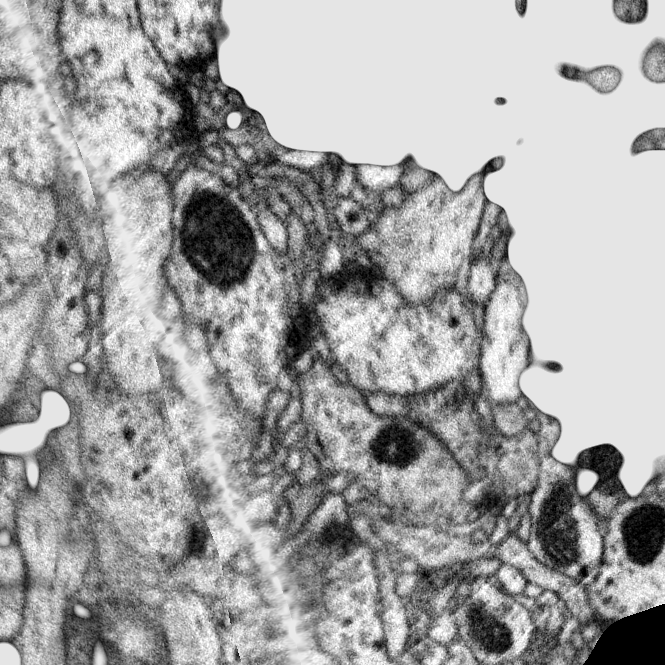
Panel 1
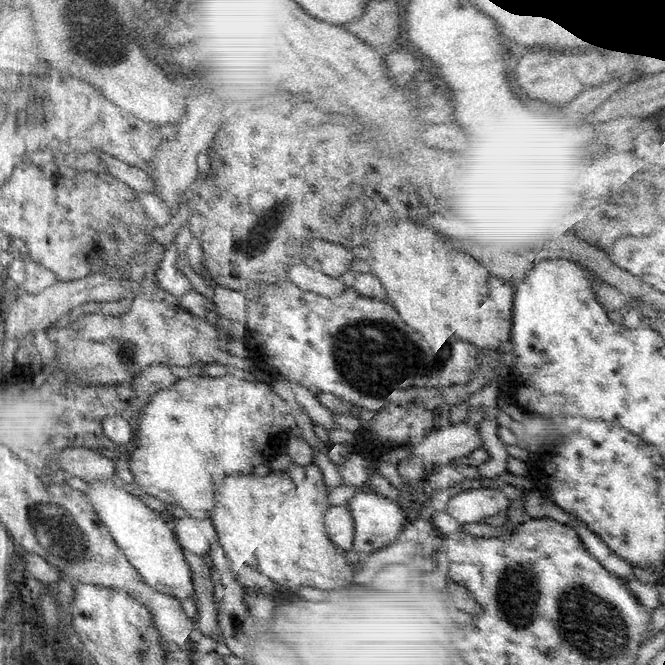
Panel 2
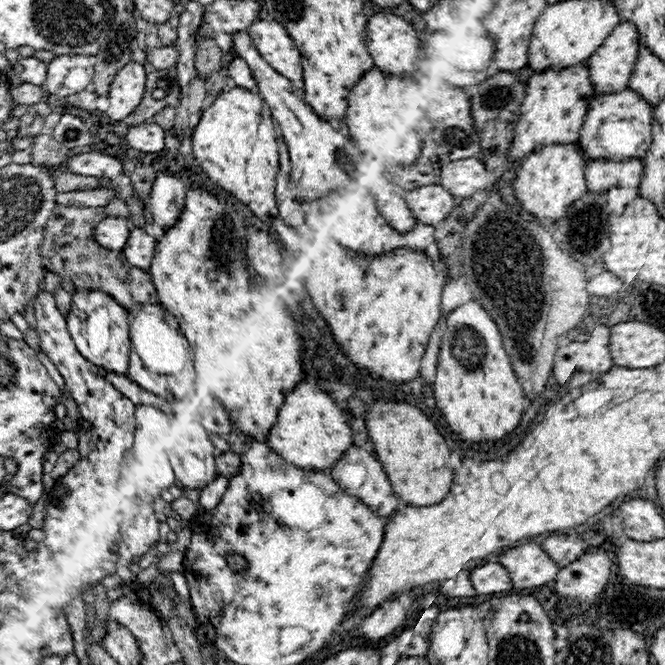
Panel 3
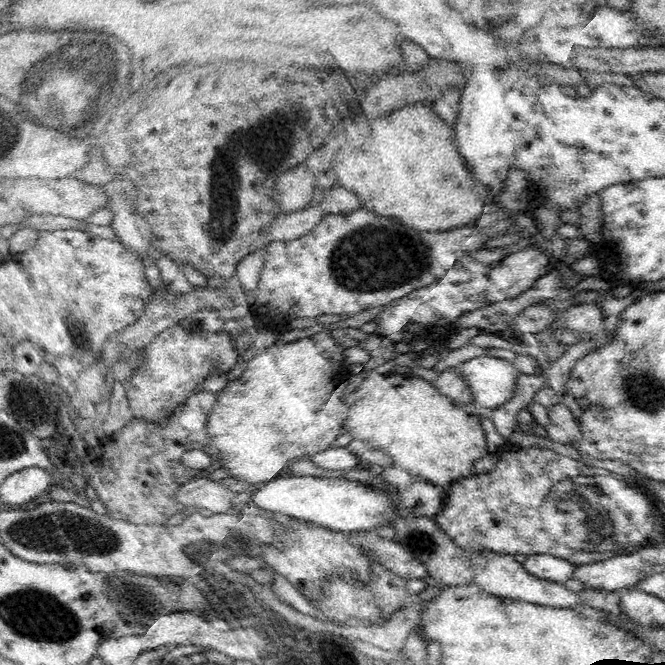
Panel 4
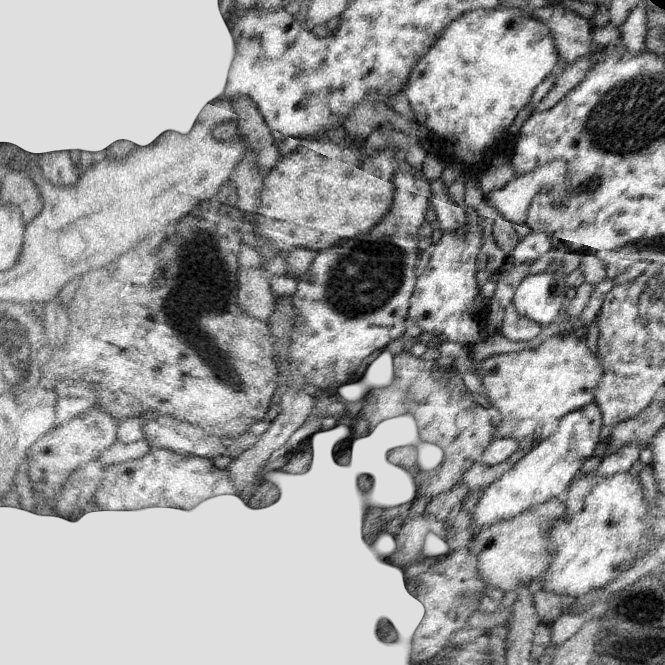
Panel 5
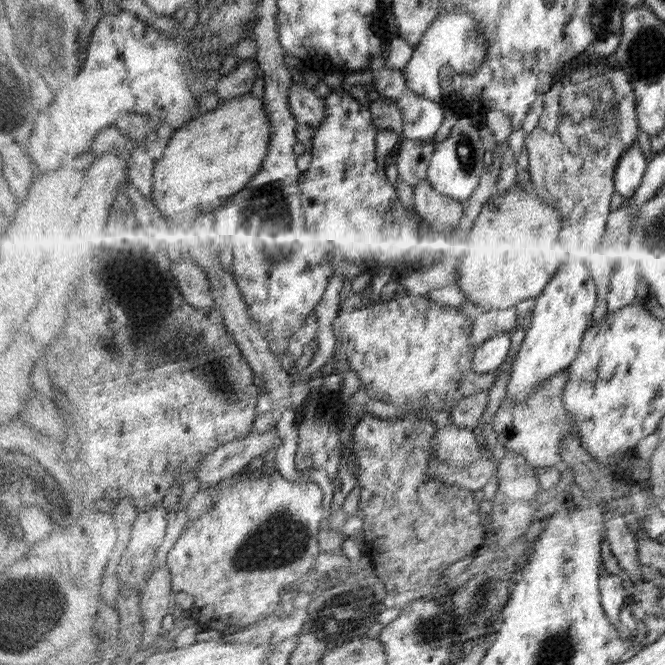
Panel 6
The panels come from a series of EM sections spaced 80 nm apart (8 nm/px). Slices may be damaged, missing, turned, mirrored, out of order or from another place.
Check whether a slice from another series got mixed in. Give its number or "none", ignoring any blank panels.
3

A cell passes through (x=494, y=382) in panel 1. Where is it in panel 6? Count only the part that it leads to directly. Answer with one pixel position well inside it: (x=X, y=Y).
(x=563, y=314)

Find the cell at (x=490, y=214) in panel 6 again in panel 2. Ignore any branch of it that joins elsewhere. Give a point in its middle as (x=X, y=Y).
(x=258, y=522)

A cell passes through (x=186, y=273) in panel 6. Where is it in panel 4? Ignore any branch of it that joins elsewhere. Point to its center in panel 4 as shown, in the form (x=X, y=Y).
(x=297, y=190)

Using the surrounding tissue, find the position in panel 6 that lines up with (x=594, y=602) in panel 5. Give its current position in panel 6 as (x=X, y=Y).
(x=652, y=435)

